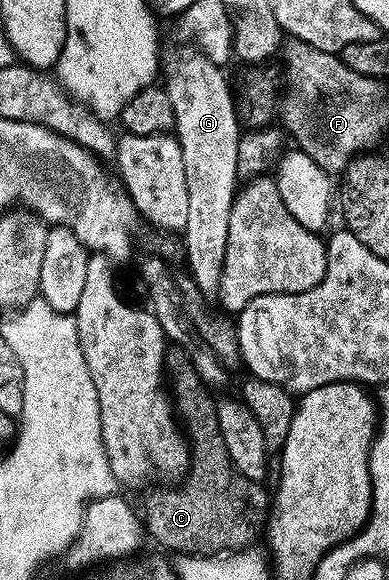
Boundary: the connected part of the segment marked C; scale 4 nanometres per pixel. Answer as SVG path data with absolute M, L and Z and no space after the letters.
M171 346L164 354L164 367L170 384L170 393L173 408L179 419L181 428L190 444L188 472L178 485L167 486L166 491L147 492L148 500L144 503L142 523L152 534L156 543L165 547L163 550L176 551L185 555L218 555L221 553L236 553L247 548L248 543L256 535L256 530L261 530L266 519L266 512L270 507L269 492L264 492L260 485L253 480L246 479L237 474L229 460L226 443L222 438L218 426L215 398L211 398L209 388L201 381L186 352L179 346Z

